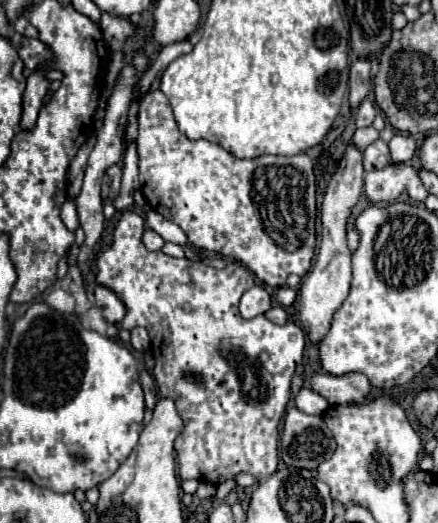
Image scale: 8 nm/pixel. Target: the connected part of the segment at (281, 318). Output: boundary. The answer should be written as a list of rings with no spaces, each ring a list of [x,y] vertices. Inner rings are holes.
[[[274,305],[270,311],[266,311],[264,313],[272,323],[276,323],[276,325],[284,325],[286,321],[288,321],[288,315],[286,315],[286,311],[280,307],[280,305]]]

